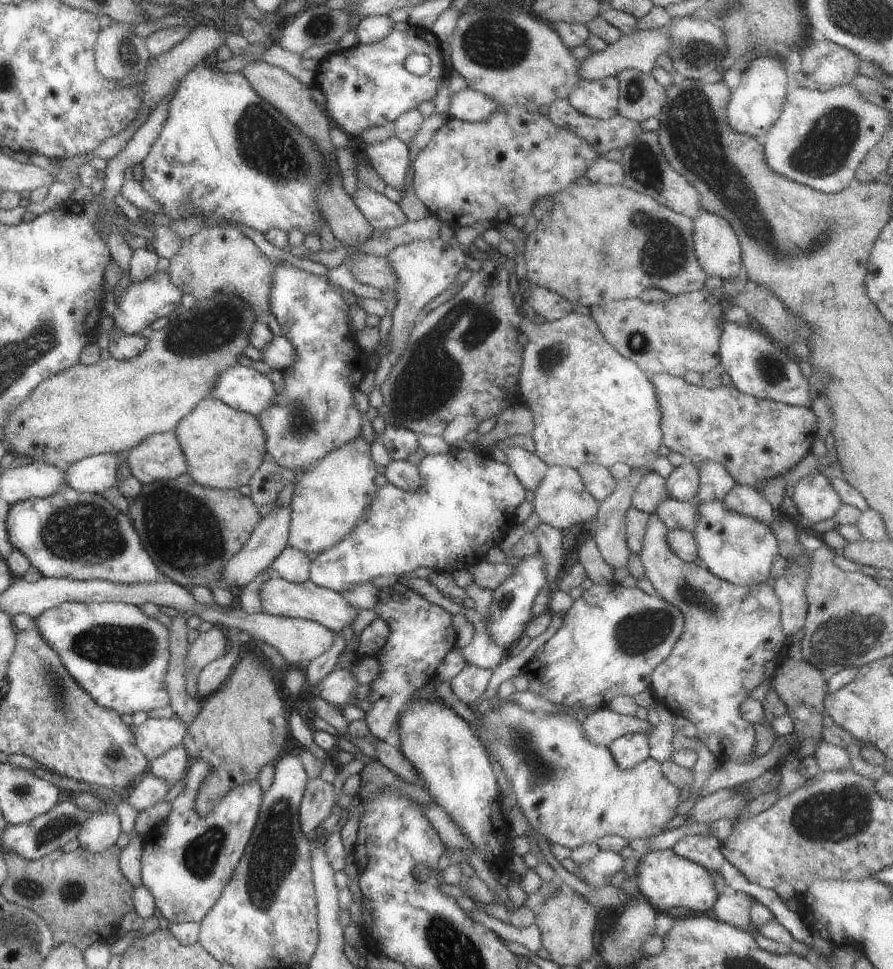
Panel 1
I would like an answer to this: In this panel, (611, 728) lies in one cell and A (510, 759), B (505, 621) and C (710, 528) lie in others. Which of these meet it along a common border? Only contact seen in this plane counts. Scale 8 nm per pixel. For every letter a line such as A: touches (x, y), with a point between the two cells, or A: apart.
A: touches (587, 739)
B: apart
C: apart

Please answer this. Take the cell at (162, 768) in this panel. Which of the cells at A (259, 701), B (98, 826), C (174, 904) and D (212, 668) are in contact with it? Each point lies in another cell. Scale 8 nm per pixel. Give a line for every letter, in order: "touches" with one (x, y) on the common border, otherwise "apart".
A: touches (184, 752)
B: apart
C: touches (185, 770)
D: apart

